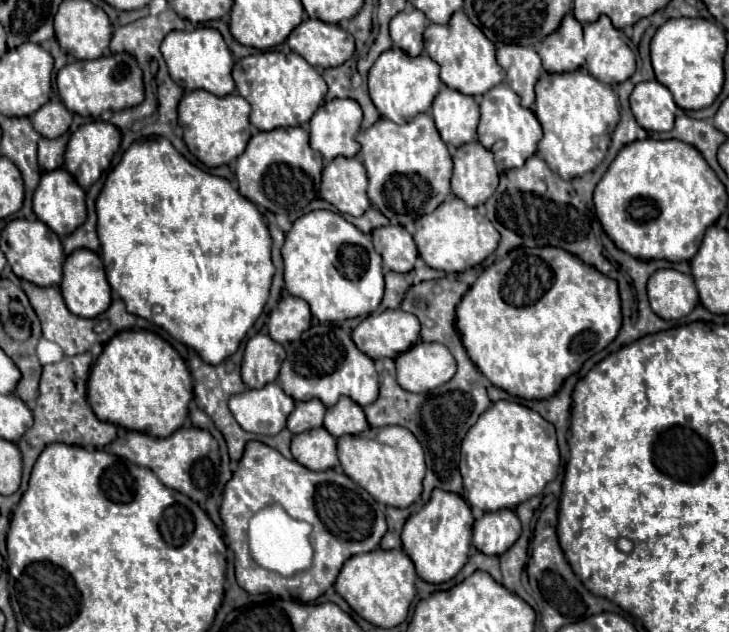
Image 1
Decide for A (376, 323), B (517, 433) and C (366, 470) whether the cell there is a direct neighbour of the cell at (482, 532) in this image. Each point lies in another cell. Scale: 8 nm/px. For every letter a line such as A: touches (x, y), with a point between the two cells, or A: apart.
A: apart
B: touches (499, 510)
C: apart

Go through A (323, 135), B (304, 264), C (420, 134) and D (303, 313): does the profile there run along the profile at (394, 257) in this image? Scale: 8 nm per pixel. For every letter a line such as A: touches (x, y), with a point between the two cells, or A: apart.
A: apart
B: touches (376, 251)
C: touches (399, 224)
D: apart

